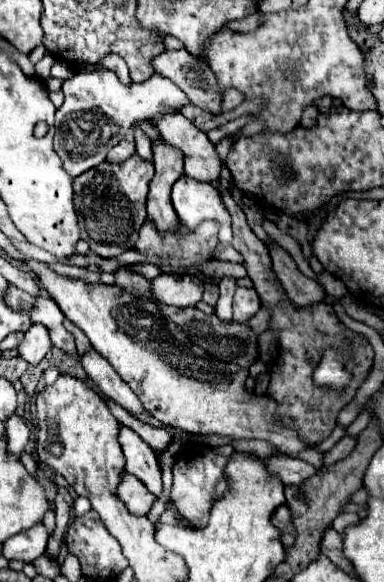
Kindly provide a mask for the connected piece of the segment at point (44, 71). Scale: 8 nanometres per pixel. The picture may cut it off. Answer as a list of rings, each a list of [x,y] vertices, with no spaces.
[[[46,53],[46,55],[36,63],[36,75],[38,75],[42,81],[50,79],[50,69],[52,69],[52,65],[54,65],[54,57],[52,57],[52,53]]]

